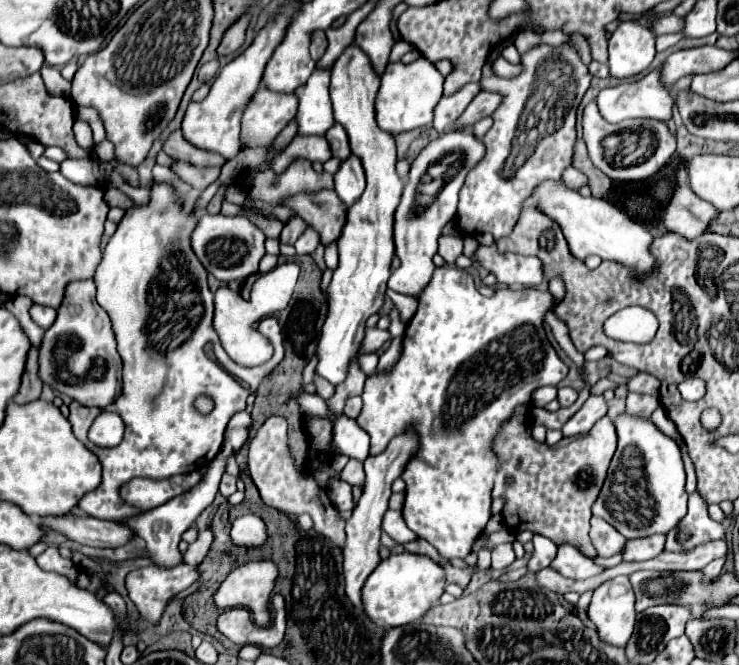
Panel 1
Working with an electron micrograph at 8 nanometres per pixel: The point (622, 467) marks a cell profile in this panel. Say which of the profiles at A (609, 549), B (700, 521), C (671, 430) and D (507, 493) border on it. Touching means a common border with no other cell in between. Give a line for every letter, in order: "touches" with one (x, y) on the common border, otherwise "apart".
A: touches (611, 525)
B: touches (682, 518)
C: touches (662, 431)
D: touches (608, 467)

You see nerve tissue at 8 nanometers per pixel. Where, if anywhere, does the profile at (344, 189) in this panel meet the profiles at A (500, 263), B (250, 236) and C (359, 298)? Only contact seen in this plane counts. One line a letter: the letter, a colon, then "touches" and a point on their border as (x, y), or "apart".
A: apart
B: apart
C: touches (364, 177)

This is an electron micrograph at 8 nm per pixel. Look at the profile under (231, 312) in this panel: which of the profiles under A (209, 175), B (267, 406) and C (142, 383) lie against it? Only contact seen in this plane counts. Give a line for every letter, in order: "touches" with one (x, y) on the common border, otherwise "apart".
A: apart
B: touches (295, 285)
C: touches (213, 316)

